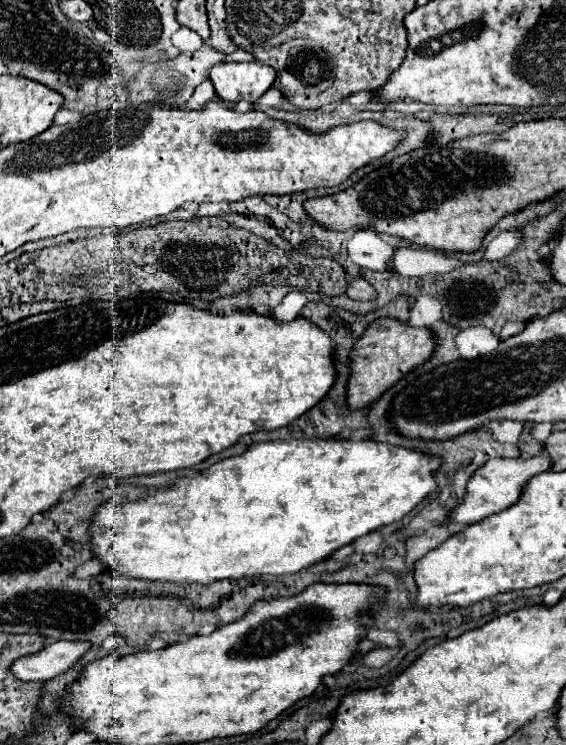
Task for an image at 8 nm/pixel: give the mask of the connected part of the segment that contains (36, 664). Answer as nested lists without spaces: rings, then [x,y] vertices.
[[[58,640],[42,648],[38,654],[18,658],[12,664],[12,672],[16,678],[26,682],[28,680],[46,682],[68,672],[88,650],[90,650],[90,642]]]

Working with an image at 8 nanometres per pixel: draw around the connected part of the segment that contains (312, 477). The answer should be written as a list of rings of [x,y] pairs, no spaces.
[[[310,438],[310,440],[276,440],[276,442],[260,442],[250,446],[246,452],[226,458],[222,462],[216,462],[210,466],[206,472],[194,476],[194,478],[180,478],[172,488],[158,490],[148,494],[144,500],[138,502],[126,502],[122,504],[120,500],[112,500],[102,504],[96,510],[96,518],[92,520],[92,550],[94,554],[120,574],[134,576],[134,578],[146,578],[146,580],[162,580],[162,582],[200,582],[208,584],[214,580],[224,580],[224,578],[242,578],[242,576],[262,576],[262,574],[294,574],[300,572],[316,562],[326,560],[330,554],[334,554],[338,548],[354,542],[356,538],[370,534],[382,526],[394,524],[402,520],[406,514],[410,514],[424,498],[436,492],[436,478],[432,478],[432,470],[436,470],[440,462],[432,458],[430,454],[416,452],[404,446],[392,446],[384,442],[374,442],[374,440],[322,440],[322,438]]]

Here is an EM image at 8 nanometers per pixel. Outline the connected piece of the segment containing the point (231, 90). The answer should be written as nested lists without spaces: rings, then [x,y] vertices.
[[[224,62],[216,64],[210,72],[216,94],[224,102],[256,102],[274,84],[274,78],[274,68],[260,62]]]

